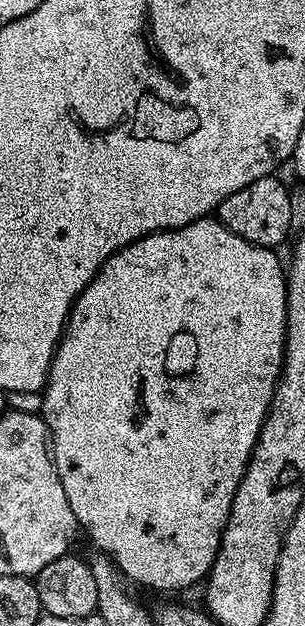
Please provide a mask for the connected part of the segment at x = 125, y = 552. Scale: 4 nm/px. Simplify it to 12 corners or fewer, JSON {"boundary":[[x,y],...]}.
{"boundary":[[272,247],[121,248],[41,391],[124,579],[211,572],[287,351]]}

